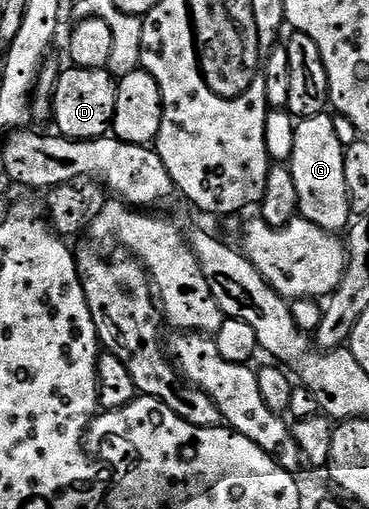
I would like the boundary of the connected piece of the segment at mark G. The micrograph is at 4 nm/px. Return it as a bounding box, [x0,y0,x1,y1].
[288,113,350,233]

